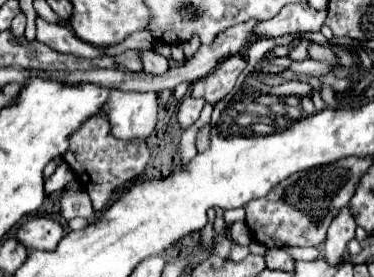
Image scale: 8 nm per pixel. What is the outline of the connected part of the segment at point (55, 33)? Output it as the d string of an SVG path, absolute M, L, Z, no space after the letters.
M37 17L37 39L51 45L53 49L61 53L71 53L77 57L103 57L103 49L93 47L91 43L81 41L69 27L61 25L51 25Z

